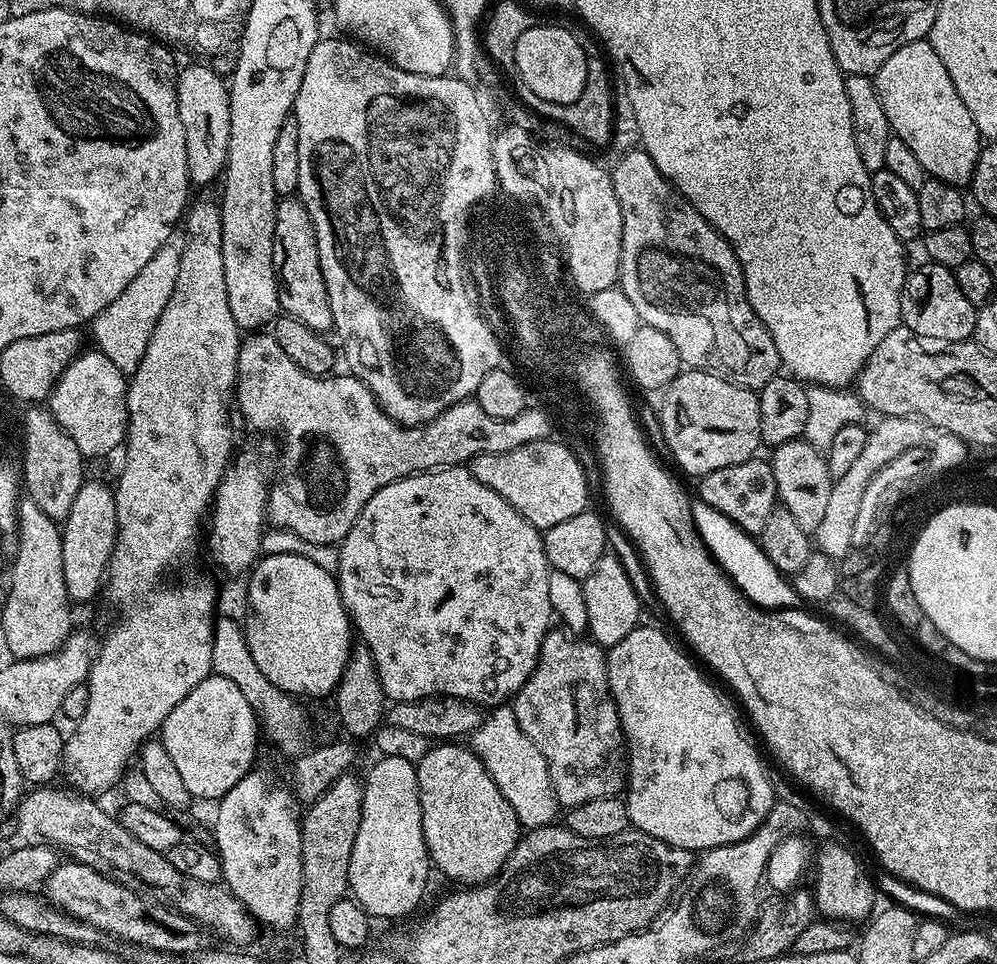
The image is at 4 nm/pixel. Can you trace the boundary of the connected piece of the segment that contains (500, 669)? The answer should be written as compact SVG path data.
M445 466L439 470L419 472L416 476L407 476L401 480L395 480L394 482L390 482L390 486L382 486L378 490L378 494L374 494L374 498L370 498L370 502L366 502L362 514L358 514L354 526L347 532L344 539L340 541L338 551L340 553L340 561L338 562L338 570L334 575L336 583L340 586L340 595L344 597L344 608L349 614L351 623L355 625L357 629L369 628L370 631L377 632L377 634L380 635L376 640L376 644L374 643L376 668L381 680L381 686L384 688L385 697L387 697L389 701L424 700L427 696L453 696L454 698L469 700L471 704L500 706L505 702L511 701L513 697L515 697L516 691L528 681L540 657L542 642L548 636L554 624L554 613L550 606L550 582L548 581L550 569L548 567L548 559L546 558L546 550L544 549L544 537L541 529L535 528L530 522L526 522L526 518L522 518L522 514L518 514L518 510L514 510L514 506L510 506L510 502L506 502L494 490L490 490L490 486L478 482L478 478L474 478L474 474L467 467Z

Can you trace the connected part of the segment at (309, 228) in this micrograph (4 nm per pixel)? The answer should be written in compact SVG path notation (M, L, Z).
M284 198L277 203L274 270L276 283L280 286L281 309L287 315L298 318L298 322L310 326L310 330L321 334L327 333L332 328L332 315L326 294L326 282L322 278L322 266L318 258L318 238L314 222L299 198Z

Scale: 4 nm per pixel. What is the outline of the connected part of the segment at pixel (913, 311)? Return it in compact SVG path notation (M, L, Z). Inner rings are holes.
M923 262L904 277L900 291L900 319L903 327L910 329L913 336L942 338L946 342L972 340L976 330L977 305L970 303L962 294L953 269Z

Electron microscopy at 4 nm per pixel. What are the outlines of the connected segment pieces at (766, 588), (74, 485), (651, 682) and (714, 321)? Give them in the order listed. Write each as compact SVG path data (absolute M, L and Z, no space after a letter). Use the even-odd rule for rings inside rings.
M698 498L692 500L691 516L708 552L752 604L760 608L796 608L801 605L795 585L770 562L751 533L741 530L726 515Z
M47 407L29 408L32 409L22 416L23 487L27 499L38 502L42 514L51 520L63 522L70 514L70 506L74 506L74 498L78 498L78 490L84 485L86 458L78 446L74 446L74 438L62 430Z
M637 626L622 642L607 649L606 663L608 665L608 689L616 703L616 709L620 715L620 725L624 728L626 741L626 755L628 757L628 779L626 781L626 803L628 805L628 823L637 832L650 834L653 840L661 840L672 844L675 848L689 850L707 850L709 848L723 848L725 844L733 844L739 840L745 840L751 832L764 821L766 814L772 808L772 784L768 781L768 772L760 761L758 753L752 749L752 744L740 733L736 720L732 717L730 709L724 705L722 697L716 693L716 688L672 645L672 640L664 632L656 628L644 628Z
M637 150L623 153L617 160L620 161L617 162L616 169L614 167L611 169L610 175L614 182L614 194L618 194L618 206L622 206L622 254L620 255L618 287L624 291L626 298L630 298L630 303L634 306L634 310L638 310L643 323L654 326L654 330L662 330L662 334L666 334L666 338L670 338L670 342L674 342L680 355L681 365L701 372L713 372L715 376L725 376L727 380L733 380L735 384L743 388L753 390L764 388L766 382L770 382L781 371L780 355L778 346L774 346L774 338L770 338L766 326L762 326L758 314L754 314L754 310L750 306L746 294L744 271L738 262L736 252L730 247L728 240L719 236L714 230L714 226L710 226L710 222L706 222L706 218L702 218L702 214L698 214L698 210L694 210L694 206L690 206L687 198L661 174L658 166L654 166L650 154Z

